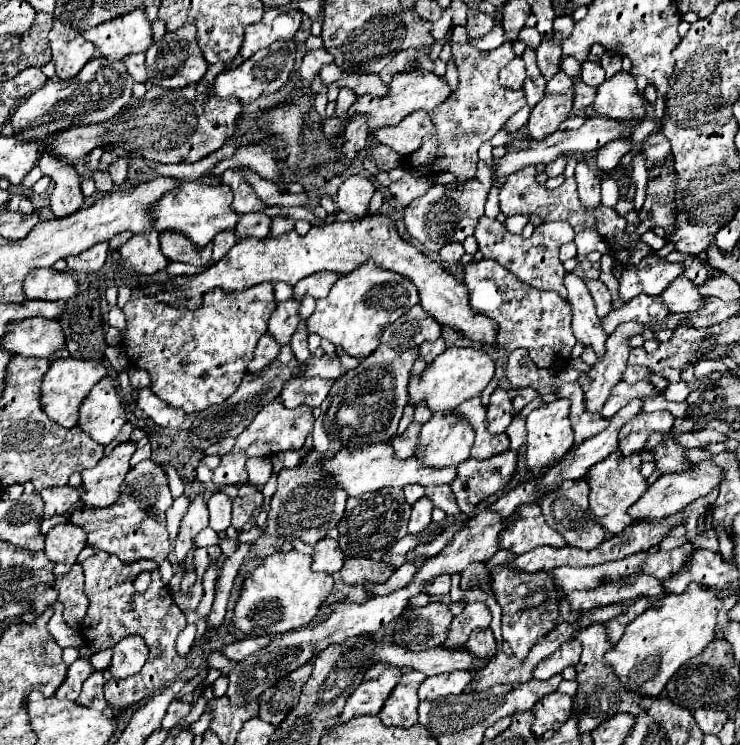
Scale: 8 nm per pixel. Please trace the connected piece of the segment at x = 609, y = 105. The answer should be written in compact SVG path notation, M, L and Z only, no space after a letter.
M617 72L607 78L595 94L593 108L601 116L609 116L615 120L629 120L629 118L643 118L645 102L637 94L635 76L631 72Z

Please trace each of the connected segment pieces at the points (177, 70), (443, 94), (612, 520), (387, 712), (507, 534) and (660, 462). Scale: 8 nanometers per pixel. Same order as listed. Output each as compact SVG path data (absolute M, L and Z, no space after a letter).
M181 28L175 34L165 34L161 42L153 44L147 52L147 82L151 86L161 88L185 88L189 84L197 84L205 72L207 64L195 44L195 28Z
M401 72L401 74L395 74L391 84L389 84L389 90L385 96L363 96L359 98L351 110L347 112L347 116L331 116L325 120L323 124L323 134L325 138L329 136L337 136L339 134L339 126L349 122L351 116L355 112L365 112L369 114L369 128L383 128L383 126L397 126L405 116L413 114L413 112L419 112L419 110L425 110L425 112L431 112L435 106L443 104L451 94L451 86L447 84L447 80L443 76L437 76L433 72Z
M617 450L611 456L607 456L603 462L591 466L585 476L585 482L591 488L589 512L593 520L599 520L599 524L607 528L611 534L619 534L625 526L631 524L631 520L627 520L627 508L635 504L635 500L639 500L639 496L643 496L643 492L647 490L647 482L639 474L639 466L641 466L641 456L637 452L631 456L623 456Z
M411 668L403 670L403 678L395 686L395 692L391 692L391 696L387 698L387 702L379 712L383 724L401 728L411 728L417 724L417 706L419 706L417 690L425 678L427 676L423 676L423 672L415 672Z
M521 504L515 514L519 518L507 520L503 532L499 534L499 548L513 552L513 554L523 554L535 546L553 546L553 548L563 548L567 542L559 532L549 528L541 516L539 504Z
M651 432L643 452L653 454L653 462L661 474L689 472L691 462L685 458L685 448L671 436L671 432Z

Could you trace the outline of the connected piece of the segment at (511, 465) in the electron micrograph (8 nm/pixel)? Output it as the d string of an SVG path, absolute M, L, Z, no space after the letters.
M505 450L487 460L469 458L457 466L457 478L451 482L457 506L471 514L473 508L487 496L503 490L517 468L517 452Z

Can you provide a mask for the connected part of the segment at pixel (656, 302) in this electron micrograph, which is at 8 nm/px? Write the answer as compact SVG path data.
M637 296L631 302L625 302L621 308L611 310L605 318L601 318L601 326L607 334L611 334L623 322L661 320L667 314L669 314L669 310L661 304L661 300L657 296Z

